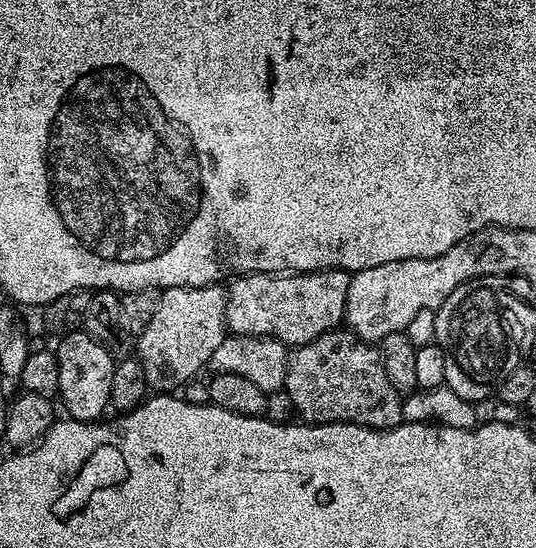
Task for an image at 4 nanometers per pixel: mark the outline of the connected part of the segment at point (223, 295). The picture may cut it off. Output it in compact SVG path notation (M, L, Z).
M216 284L214 286L168 286L160 293L159 303L157 304L157 312L153 312L153 320L149 320L146 328L137 336L137 357L141 368L145 372L145 380L148 387L155 392L175 392L196 377L195 374L202 366L206 367L210 363L213 351L221 344L223 338L228 337L229 331L227 329L227 291L222 285Z

